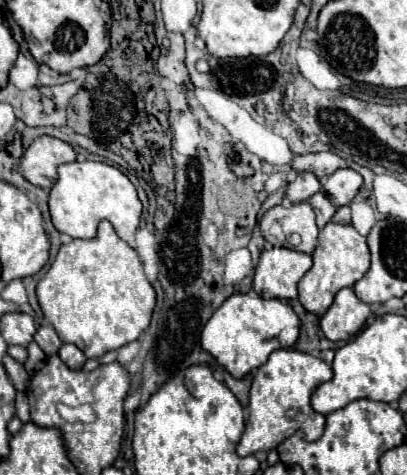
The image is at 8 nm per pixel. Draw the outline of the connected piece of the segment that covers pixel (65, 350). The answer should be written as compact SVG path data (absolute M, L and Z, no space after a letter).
M63 344L59 350L59 358L71 368L71 370L81 370L85 364L85 354L75 346L75 344Z

